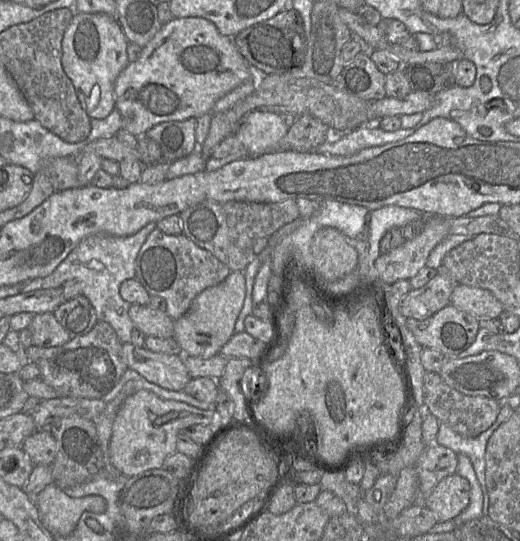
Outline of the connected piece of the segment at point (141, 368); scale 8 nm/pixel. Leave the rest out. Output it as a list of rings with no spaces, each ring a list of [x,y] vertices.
[[[123,343],[124,362],[149,382],[164,389],[183,391],[191,377],[183,356],[156,353],[132,343]]]

